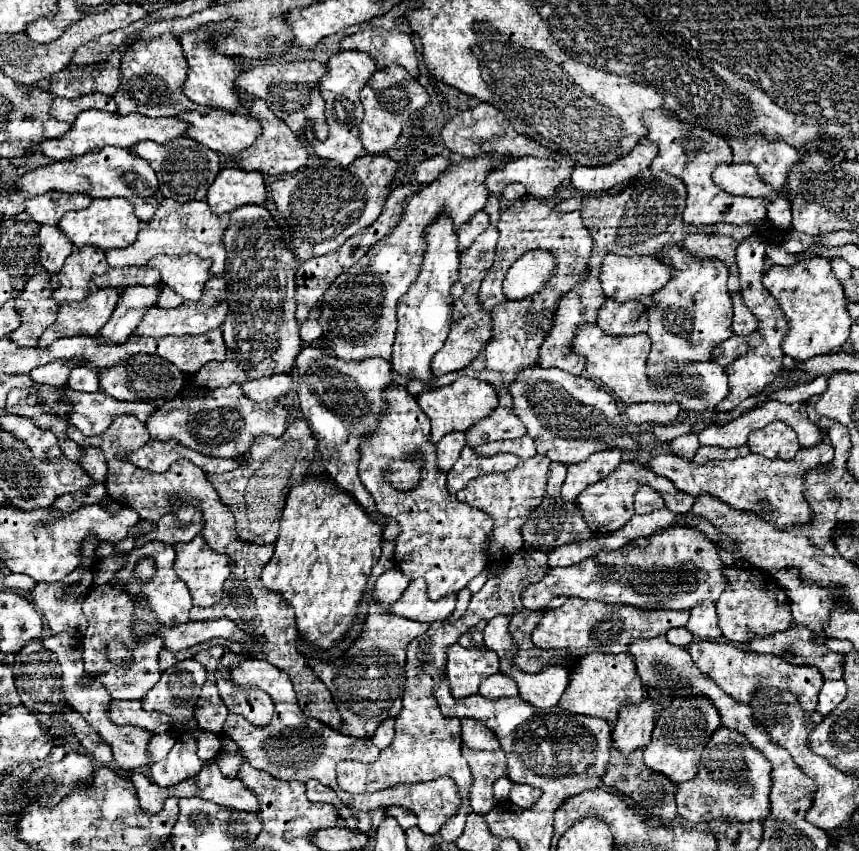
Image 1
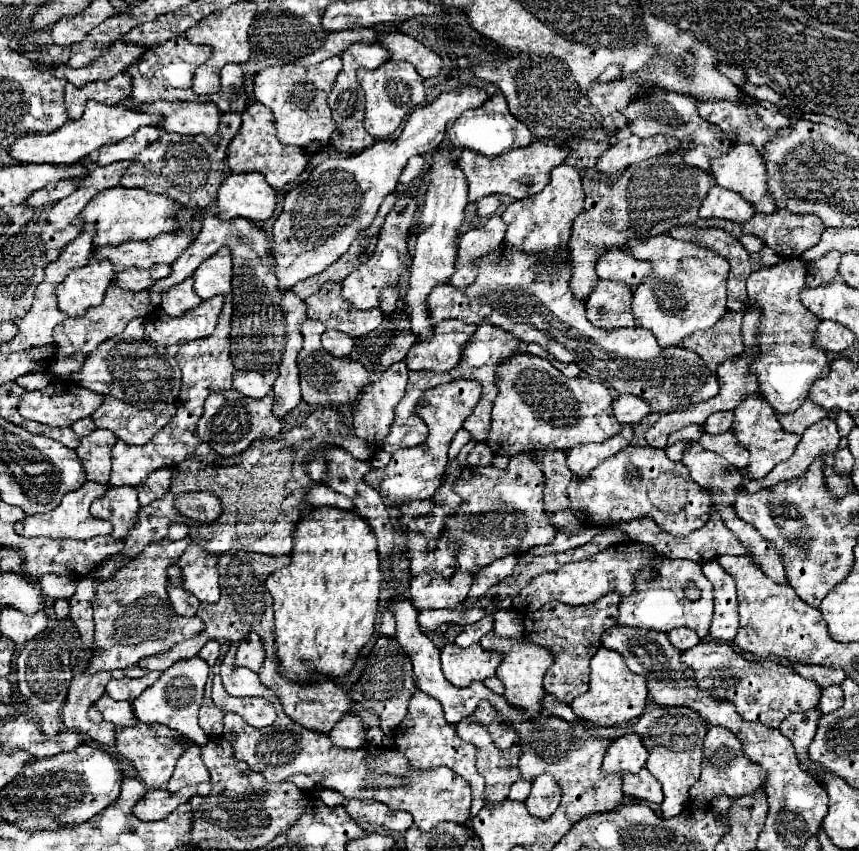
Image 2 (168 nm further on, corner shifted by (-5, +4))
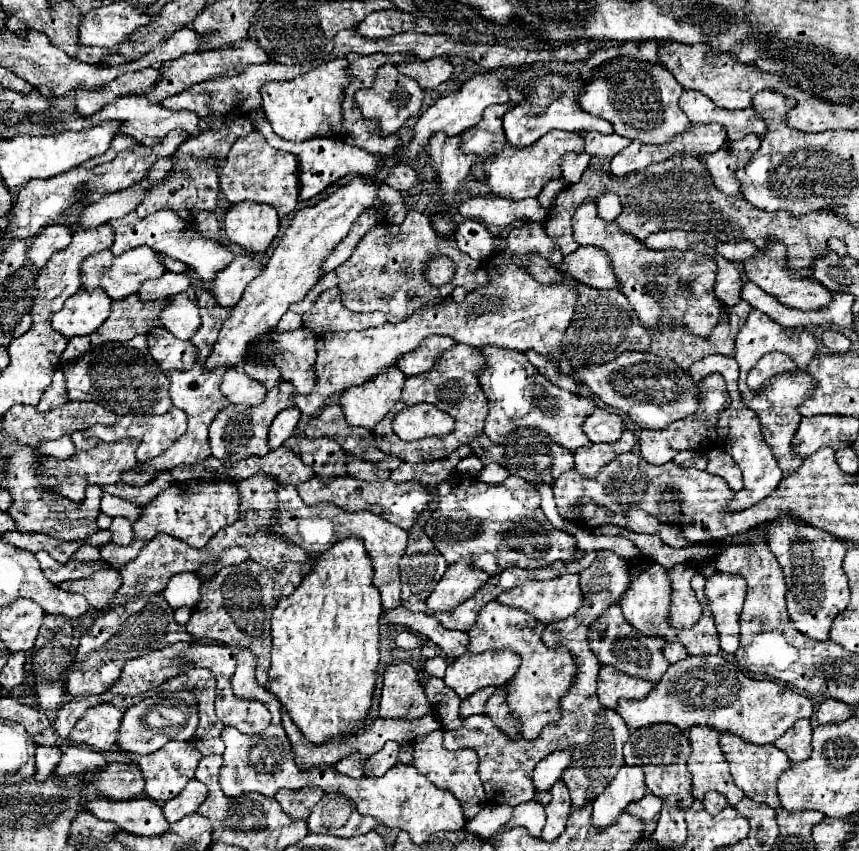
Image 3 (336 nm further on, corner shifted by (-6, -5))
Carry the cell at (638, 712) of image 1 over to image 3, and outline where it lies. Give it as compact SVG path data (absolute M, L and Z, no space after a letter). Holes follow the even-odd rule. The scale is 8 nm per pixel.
M622 764L614 780L606 786L606 792L596 798L594 810L592 810L592 824L596 828L610 826L616 816L626 810L626 806L646 794L644 784L644 772L638 766Z

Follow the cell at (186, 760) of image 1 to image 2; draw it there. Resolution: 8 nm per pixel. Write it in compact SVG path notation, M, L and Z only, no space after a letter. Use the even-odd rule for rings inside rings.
M193 745L183 755L183 765L175 767L173 779L169 779L169 783L165 783L165 789L169 793L177 793L185 785L197 785L197 783L203 783L203 781L209 781L209 771L205 769L205 765L201 761L199 747Z

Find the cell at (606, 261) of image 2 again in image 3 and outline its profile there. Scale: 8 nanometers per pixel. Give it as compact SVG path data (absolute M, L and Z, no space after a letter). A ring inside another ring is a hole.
M580 246L576 252L566 256L560 268L590 288L618 288L614 266L610 264L608 254L600 248Z

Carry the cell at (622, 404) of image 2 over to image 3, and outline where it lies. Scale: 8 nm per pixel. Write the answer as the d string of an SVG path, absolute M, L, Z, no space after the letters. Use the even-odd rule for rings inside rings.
M598 408L584 422L586 436L590 436L590 440L596 444L598 442L616 442L624 430L626 430L626 426L624 426L622 416L616 414L614 410L606 410L606 408Z

